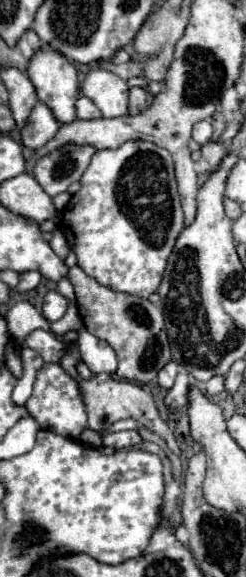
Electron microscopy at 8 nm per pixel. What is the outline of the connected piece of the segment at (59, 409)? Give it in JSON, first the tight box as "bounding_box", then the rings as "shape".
{"bounding_box":[25,363,87,439],"shape":[[[45,363],[37,371],[37,377],[33,383],[33,395],[27,399],[25,409],[39,423],[41,429],[53,431],[67,439],[79,439],[79,435],[87,429],[87,413],[79,391],[79,381],[69,377],[59,363]]]}

